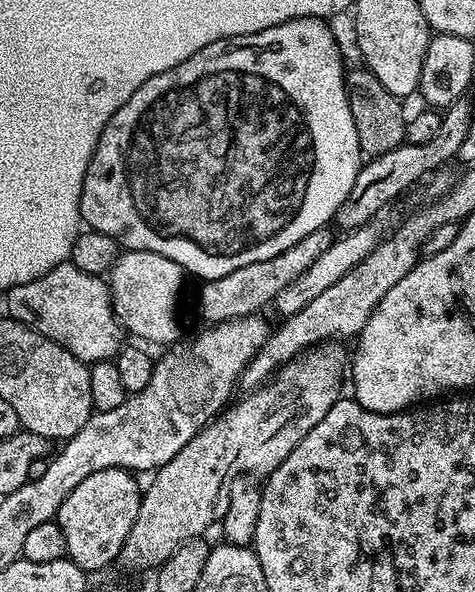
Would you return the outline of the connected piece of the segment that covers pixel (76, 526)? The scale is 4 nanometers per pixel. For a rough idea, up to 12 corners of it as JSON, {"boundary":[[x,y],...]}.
{"boundary":[[120,467],[86,477],[58,509],[67,558],[115,564],[141,484]]}

